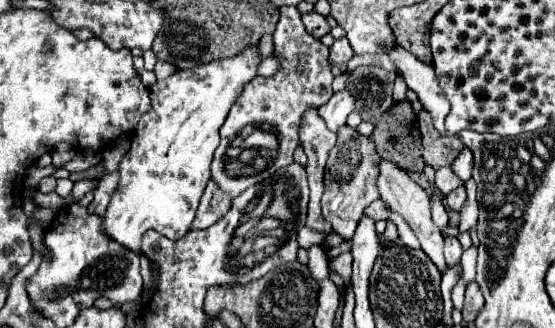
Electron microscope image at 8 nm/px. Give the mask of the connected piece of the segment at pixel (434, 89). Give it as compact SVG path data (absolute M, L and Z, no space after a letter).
M394 44L386 54L392 60L396 74L404 78L406 86L418 94L420 102L430 112L434 126L440 132L444 132L444 120L446 120L446 114L450 112L450 104L436 80L434 68L416 60L416 56L412 56L408 50L404 50L398 44Z

